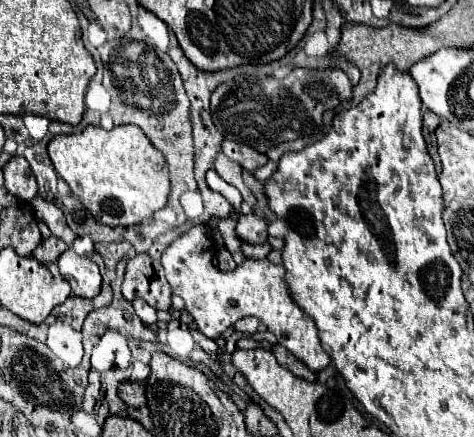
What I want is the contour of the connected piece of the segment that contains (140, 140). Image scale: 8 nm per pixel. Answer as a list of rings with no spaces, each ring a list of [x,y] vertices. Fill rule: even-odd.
[[[135,124],[115,126],[113,130],[87,126],[79,134],[55,136],[49,142],[49,156],[71,192],[105,226],[141,224],[167,204],[171,192],[167,162]]]

